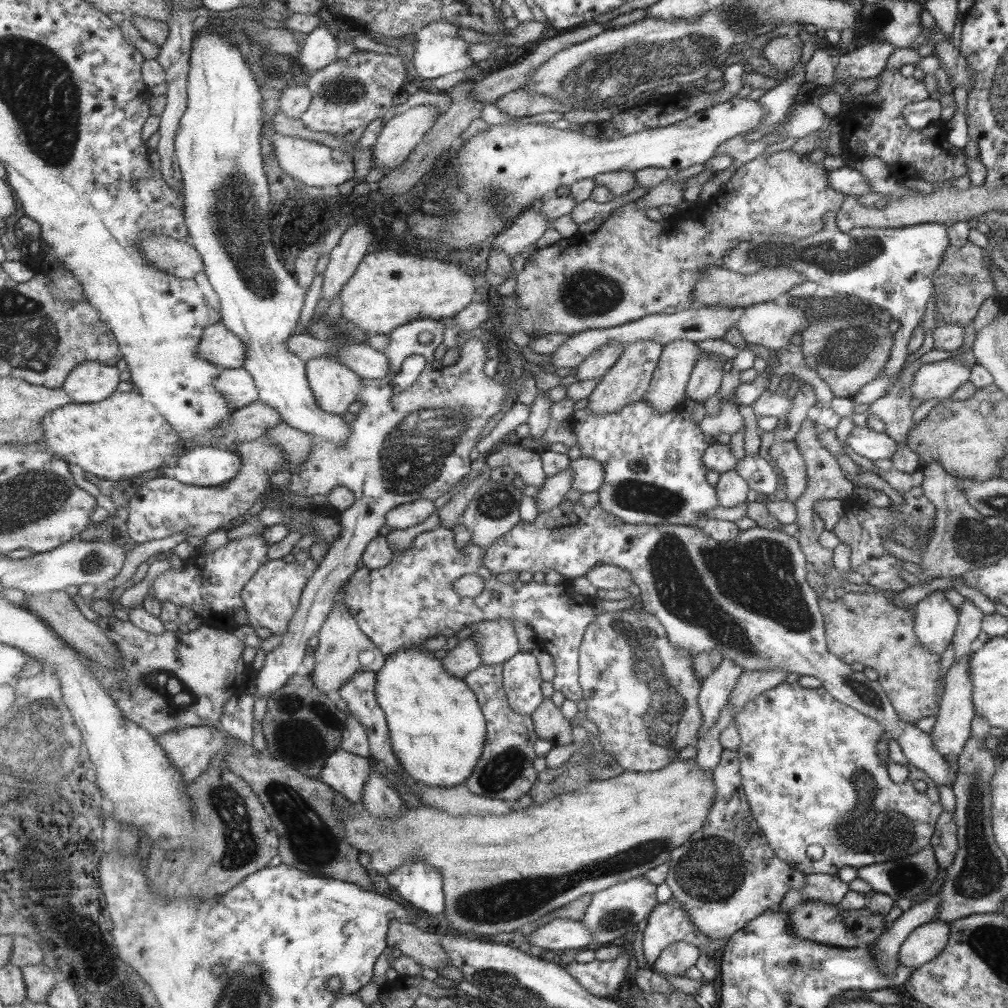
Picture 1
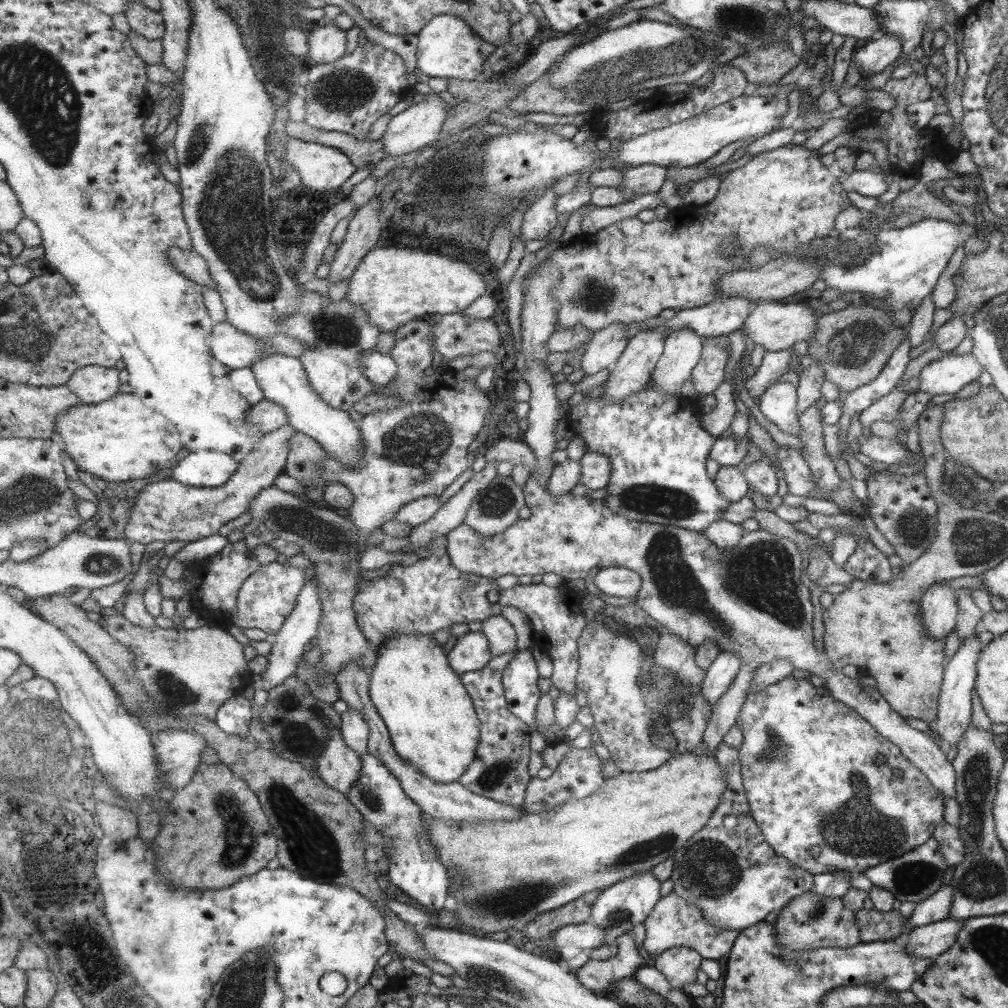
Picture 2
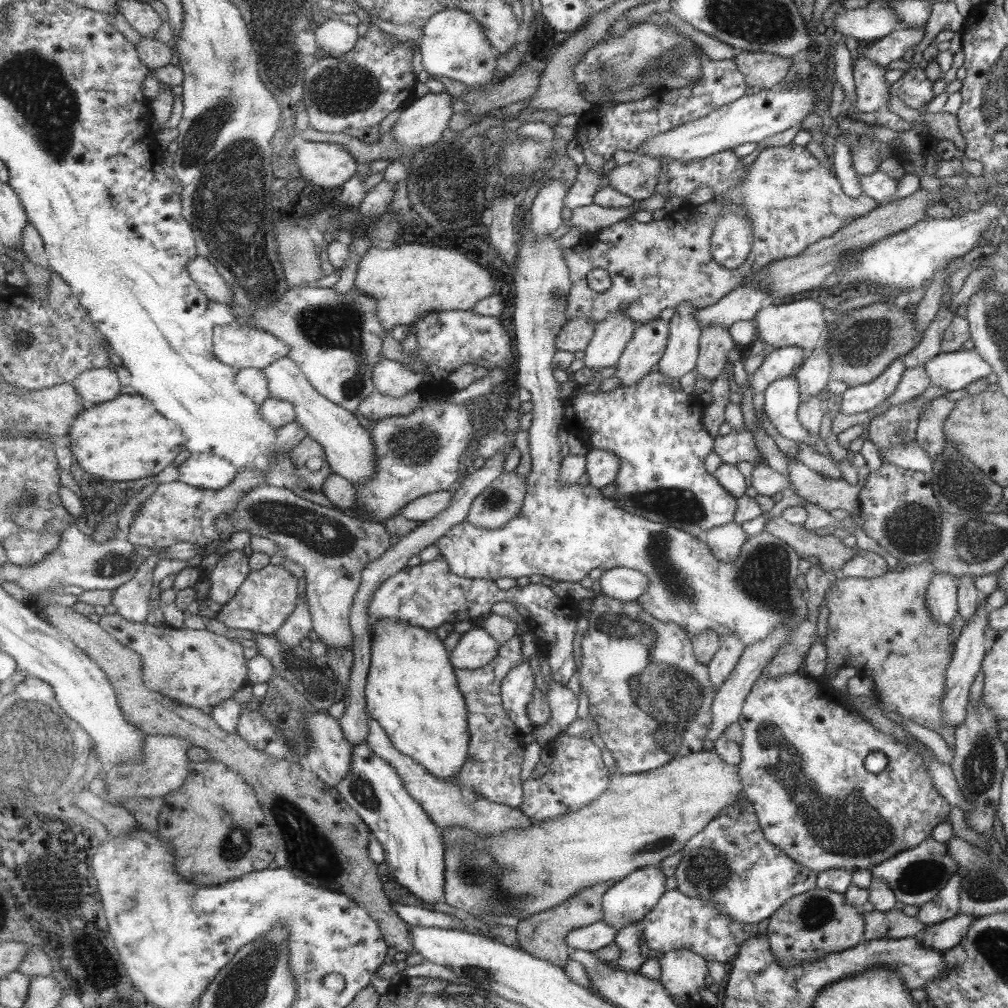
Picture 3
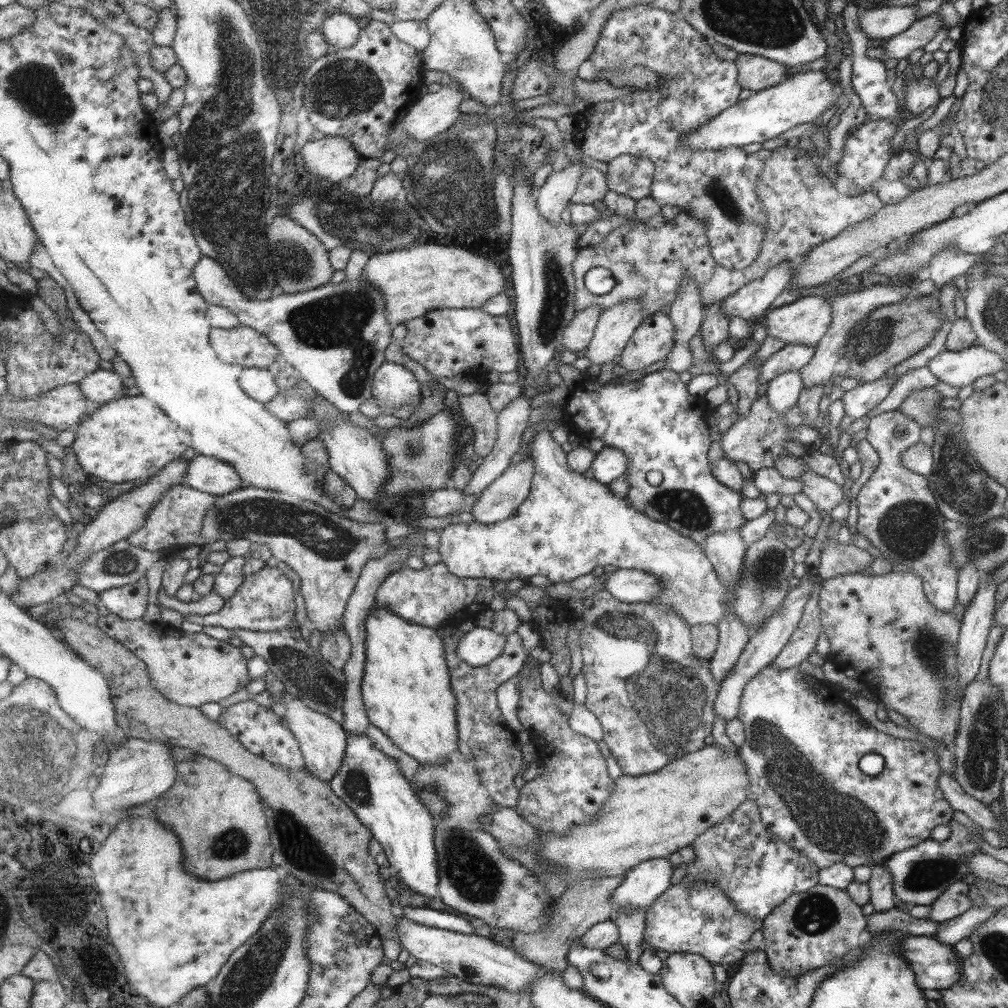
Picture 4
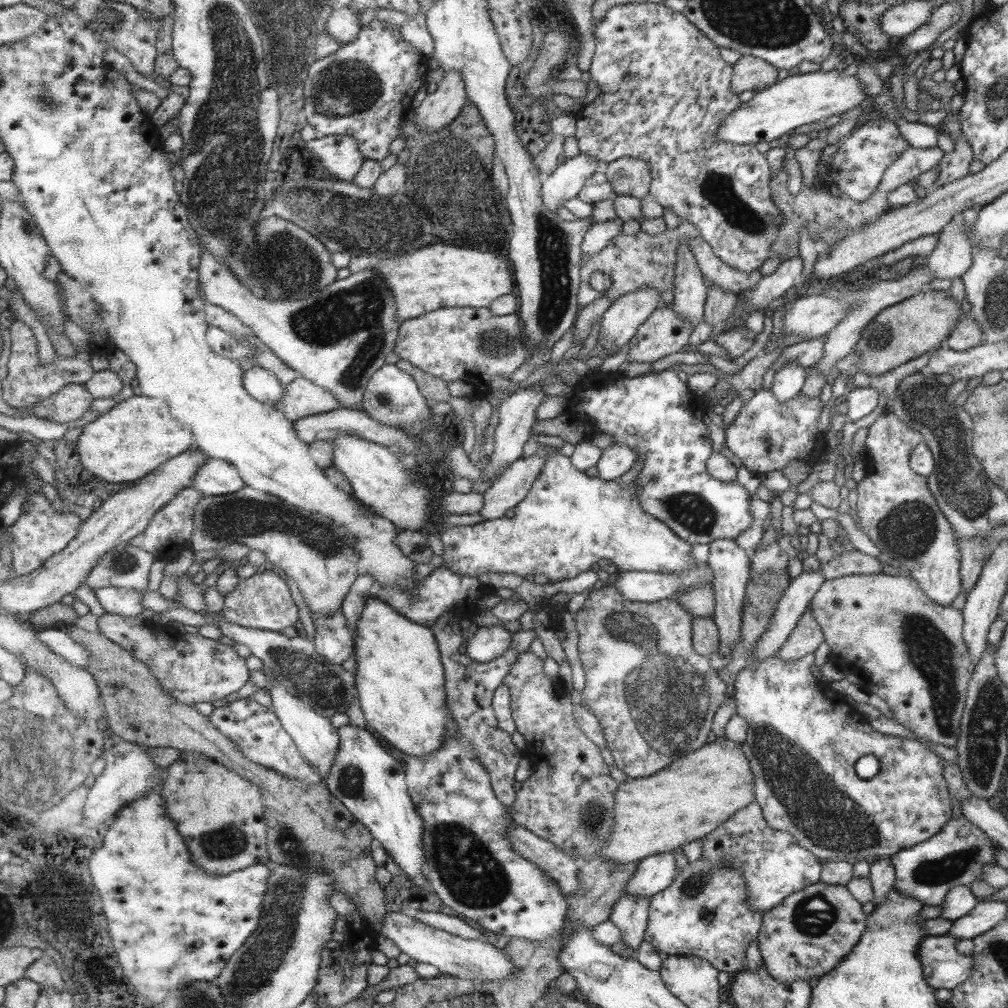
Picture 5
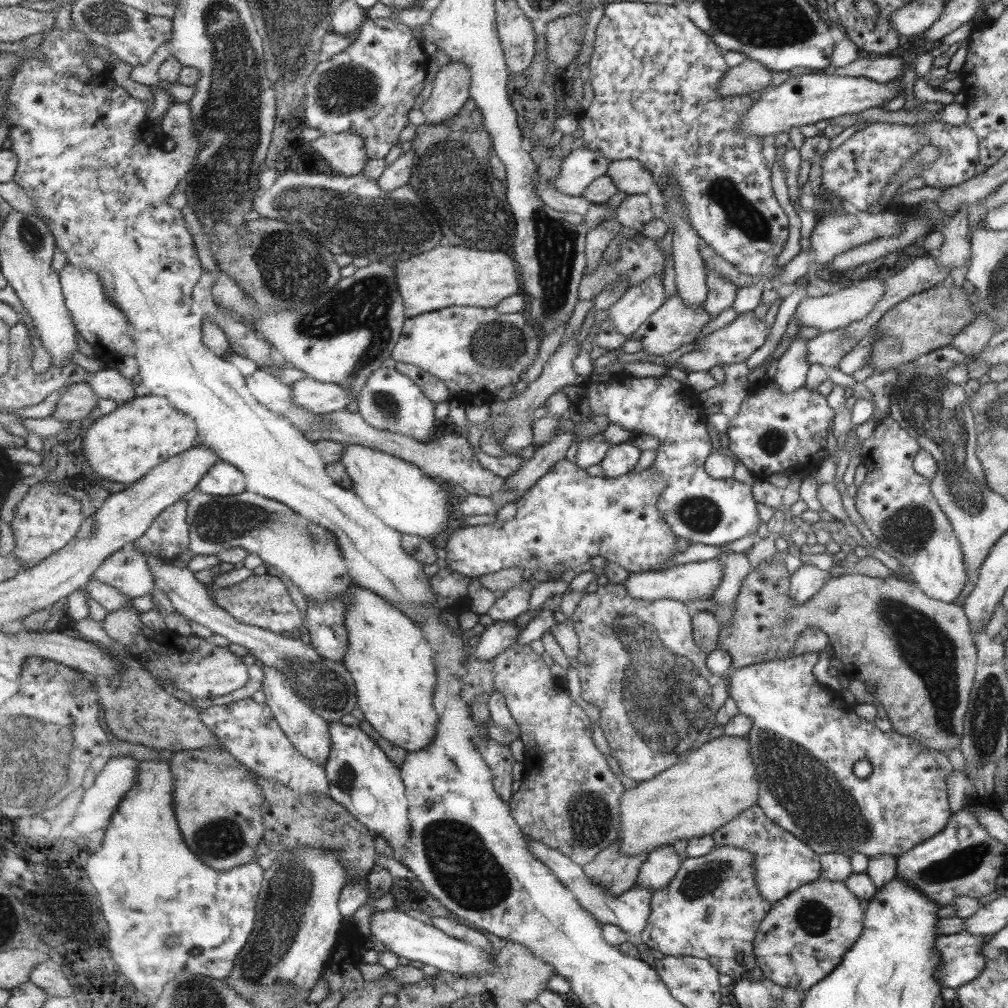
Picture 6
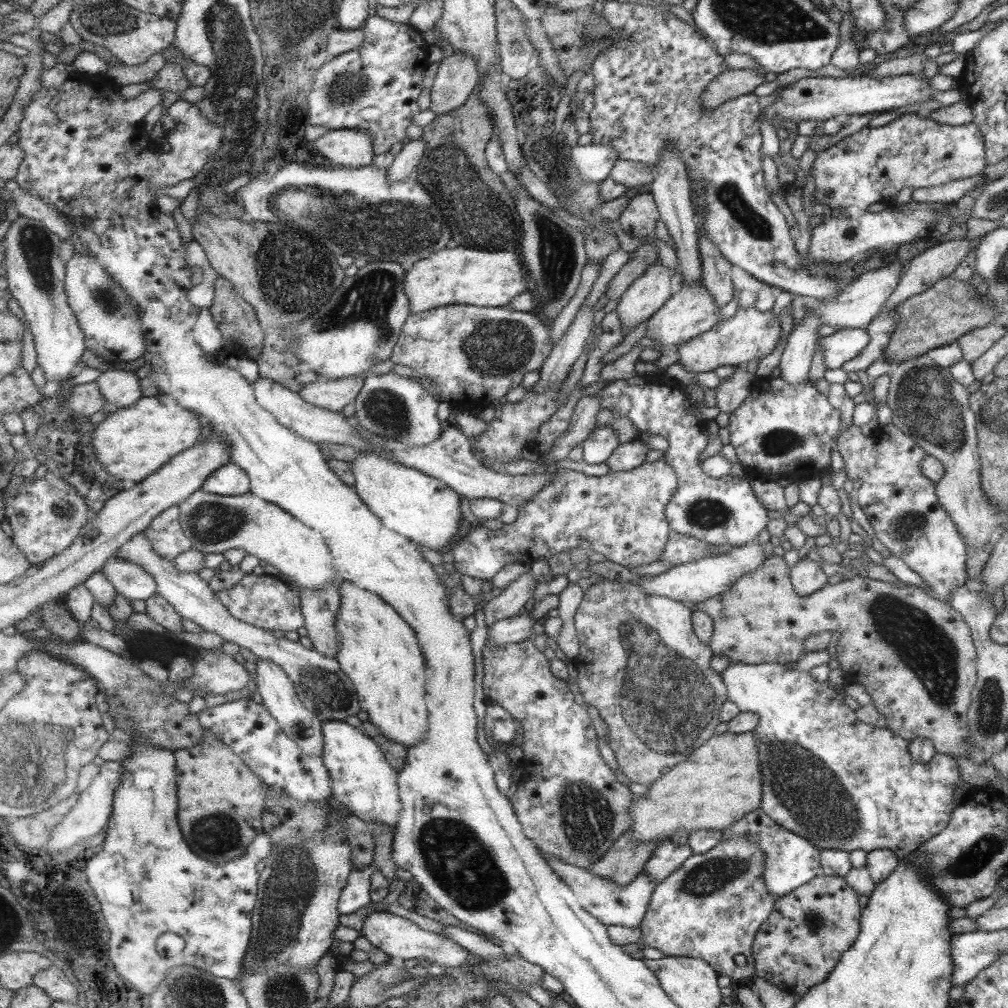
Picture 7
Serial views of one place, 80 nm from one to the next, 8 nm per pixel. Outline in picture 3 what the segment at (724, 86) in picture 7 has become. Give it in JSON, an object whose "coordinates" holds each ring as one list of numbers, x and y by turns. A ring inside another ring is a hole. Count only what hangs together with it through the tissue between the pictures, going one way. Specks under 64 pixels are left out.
{"coordinates":[[741,51,733,60,736,68,743,74,745,84,755,91,771,89,781,82,793,64,793,60,789,58,765,52]]}

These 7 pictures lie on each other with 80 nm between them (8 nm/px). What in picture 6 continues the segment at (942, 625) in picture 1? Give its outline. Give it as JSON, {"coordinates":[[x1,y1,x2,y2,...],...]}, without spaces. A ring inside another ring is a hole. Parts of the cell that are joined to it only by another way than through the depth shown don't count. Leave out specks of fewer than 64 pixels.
{"coordinates":[[891,415,881,418,870,437,861,440,857,450,857,464,865,468,865,476,854,496,855,509,865,526,879,541,879,549,896,558,899,565,911,574,910,581,917,588,933,597,933,600,951,604,967,583,964,554,961,552,961,545,953,532,951,522,940,509,940,505,937,505,936,497,932,495,931,480,921,476,913,468,914,456,918,454,918,450,920,446,916,440]]}

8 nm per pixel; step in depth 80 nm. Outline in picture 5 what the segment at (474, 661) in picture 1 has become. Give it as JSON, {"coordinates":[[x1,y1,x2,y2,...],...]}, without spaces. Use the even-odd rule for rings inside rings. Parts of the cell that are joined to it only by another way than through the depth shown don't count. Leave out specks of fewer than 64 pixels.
{"coordinates":[[479,627,473,638,465,642,466,655,477,662,491,662,509,650,513,643,513,633,503,627]]}

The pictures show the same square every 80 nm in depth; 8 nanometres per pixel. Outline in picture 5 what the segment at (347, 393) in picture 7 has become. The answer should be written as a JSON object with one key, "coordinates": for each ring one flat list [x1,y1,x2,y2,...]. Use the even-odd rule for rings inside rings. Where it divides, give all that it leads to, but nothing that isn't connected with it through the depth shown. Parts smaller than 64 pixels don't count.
{"coordinates":[[299,375,287,385,283,400,277,404,277,410,292,421,331,412,341,407,342,402,333,391]]}

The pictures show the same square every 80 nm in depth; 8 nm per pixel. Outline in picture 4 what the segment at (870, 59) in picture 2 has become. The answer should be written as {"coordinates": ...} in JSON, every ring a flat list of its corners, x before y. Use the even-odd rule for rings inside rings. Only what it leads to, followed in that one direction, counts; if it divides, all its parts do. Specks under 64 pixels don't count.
{"coordinates":[[931,13,926,17,921,17,915,23,909,25,904,32,899,33,889,40,883,40,879,43,882,49,882,55,889,59,908,58,914,50,923,49,941,29,941,16,937,13]]}

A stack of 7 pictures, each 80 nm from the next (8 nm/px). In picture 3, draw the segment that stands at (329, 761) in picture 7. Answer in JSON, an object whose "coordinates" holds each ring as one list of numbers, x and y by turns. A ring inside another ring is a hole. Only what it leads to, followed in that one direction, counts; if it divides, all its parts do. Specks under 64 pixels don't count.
{"coordinates":[[363,741,354,746,352,756,352,769,336,790,344,797,365,821,365,824,372,830,374,836,379,840,384,852,385,862,389,866,390,875,397,879,397,882,407,891,415,896,421,897,429,904,437,904,445,898,445,847,442,838,442,828,433,822,429,813,410,795,405,788,404,781,397,769,369,746,368,741]]}

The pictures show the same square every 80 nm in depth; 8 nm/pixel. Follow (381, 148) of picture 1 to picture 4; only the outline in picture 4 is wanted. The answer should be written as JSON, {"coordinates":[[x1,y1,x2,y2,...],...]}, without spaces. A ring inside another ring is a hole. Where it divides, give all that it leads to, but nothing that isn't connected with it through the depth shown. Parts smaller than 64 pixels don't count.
{"coordinates":[[454,81,451,86,442,87,438,92,427,93,419,98,414,104,412,104,405,112,401,121,404,124,405,130,418,141,427,140,434,136,440,135,445,131,448,131,463,115,461,113,461,104,463,104,463,88,459,81]]}

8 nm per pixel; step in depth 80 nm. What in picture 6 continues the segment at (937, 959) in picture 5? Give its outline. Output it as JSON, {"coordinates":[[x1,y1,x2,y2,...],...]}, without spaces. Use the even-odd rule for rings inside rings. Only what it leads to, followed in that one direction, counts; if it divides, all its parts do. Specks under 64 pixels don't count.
{"coordinates":[[961,931,957,934,940,935,936,939,936,951,940,954,940,964,934,970,934,977,945,988,957,989,966,983,977,979,977,975,984,970,986,963,982,955,982,946,988,940,988,935,974,935]]}

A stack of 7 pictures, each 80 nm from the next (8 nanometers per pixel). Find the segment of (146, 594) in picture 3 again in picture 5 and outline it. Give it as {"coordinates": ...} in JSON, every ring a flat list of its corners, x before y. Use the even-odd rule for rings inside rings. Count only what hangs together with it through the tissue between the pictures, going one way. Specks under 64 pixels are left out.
{"coordinates":[[104,586,93,591,96,593,100,605,107,613,137,616,145,609,142,603,143,593,140,590]]}

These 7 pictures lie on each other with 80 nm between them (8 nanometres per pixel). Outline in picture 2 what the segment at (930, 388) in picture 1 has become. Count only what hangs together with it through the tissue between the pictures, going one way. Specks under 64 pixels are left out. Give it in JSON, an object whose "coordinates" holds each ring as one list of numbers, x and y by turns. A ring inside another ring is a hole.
{"coordinates":[[971,354,943,355,926,364,917,374,919,391,929,394,956,394,983,372,982,364]]}

